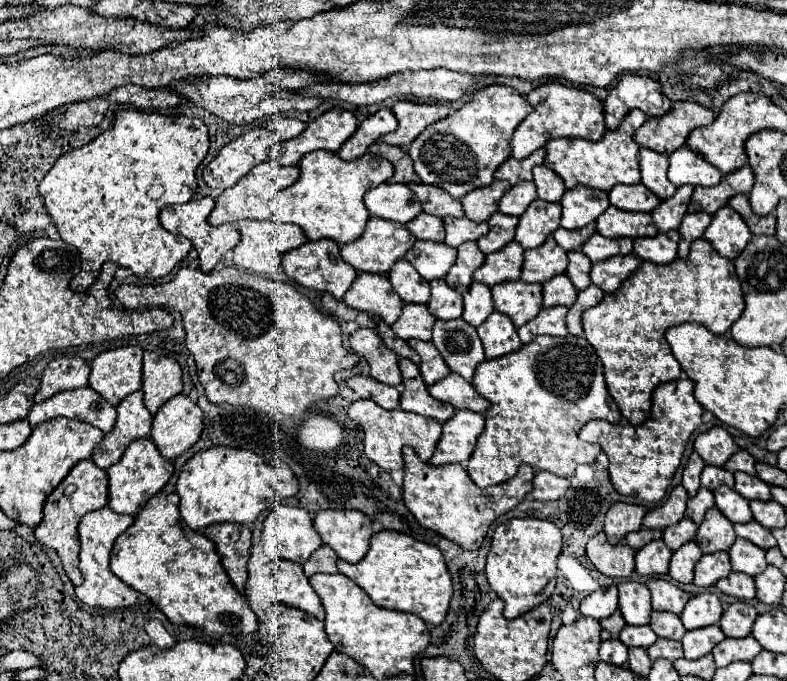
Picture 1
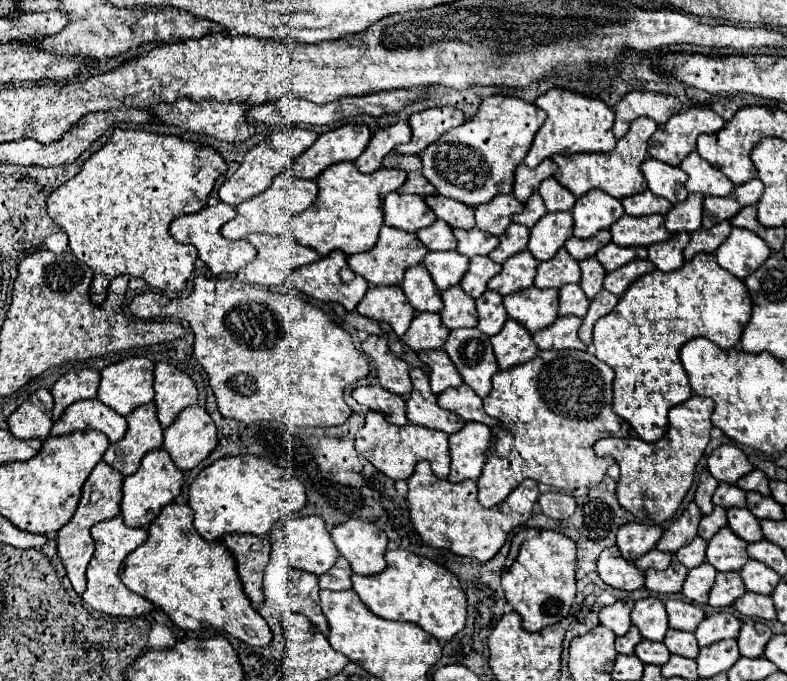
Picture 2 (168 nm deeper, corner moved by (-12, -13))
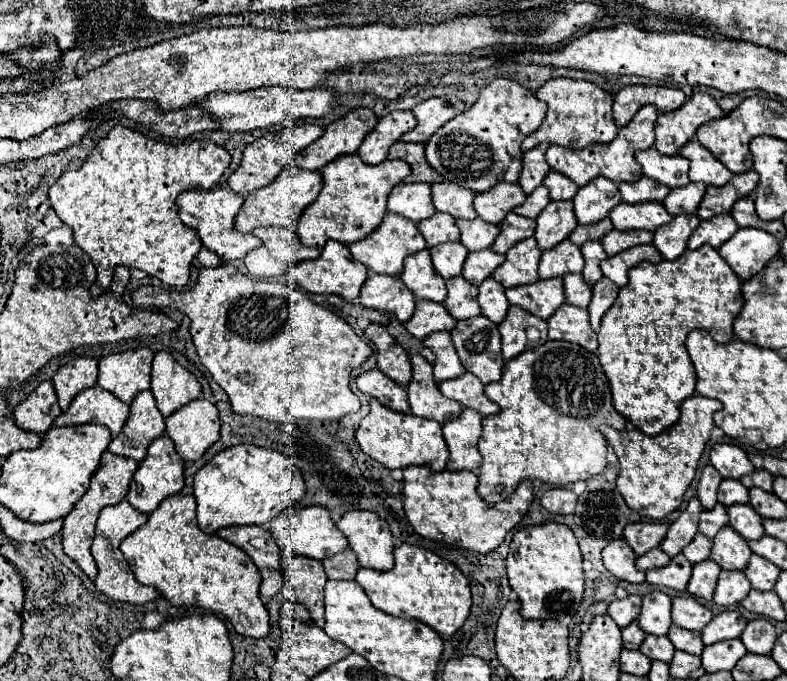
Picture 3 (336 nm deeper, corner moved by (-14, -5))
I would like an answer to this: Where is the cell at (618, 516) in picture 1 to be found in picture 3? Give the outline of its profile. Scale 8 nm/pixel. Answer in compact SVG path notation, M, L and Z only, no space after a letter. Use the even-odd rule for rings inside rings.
M636 522L636 524L626 526L624 538L634 548L636 556L642 556L648 550L660 546L666 532L668 532L666 522Z

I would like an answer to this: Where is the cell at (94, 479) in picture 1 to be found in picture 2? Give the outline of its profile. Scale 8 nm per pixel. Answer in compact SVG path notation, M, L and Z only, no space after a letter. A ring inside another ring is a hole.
M98 462L92 474L88 476L84 488L82 488L82 498L78 502L78 508L74 516L70 518L68 524L64 524L58 532L58 556L68 572L68 578L72 582L72 588L82 594L86 588L86 566L92 558L94 552L94 542L90 538L90 528L100 522L100 520L110 520L120 514L120 502L122 502L122 480L124 476L116 470L112 470L108 464Z

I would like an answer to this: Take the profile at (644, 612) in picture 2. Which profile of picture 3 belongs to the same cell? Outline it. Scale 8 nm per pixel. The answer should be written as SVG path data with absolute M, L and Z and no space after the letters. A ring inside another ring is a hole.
M652 592L642 598L642 612L638 616L640 628L646 634L654 636L666 636L668 628L672 624L670 620L670 608L672 602L664 592Z

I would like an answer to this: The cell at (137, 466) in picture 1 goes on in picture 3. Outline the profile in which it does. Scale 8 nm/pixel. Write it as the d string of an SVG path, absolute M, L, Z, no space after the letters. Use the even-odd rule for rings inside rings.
M162 434L150 444L148 456L140 462L140 468L136 470L136 474L132 478L132 484L130 484L126 500L138 512L150 514L150 512L154 512L160 506L160 502L164 498L168 498L172 494L178 494L182 490L182 486L184 486L184 460L176 454L174 442L166 434Z

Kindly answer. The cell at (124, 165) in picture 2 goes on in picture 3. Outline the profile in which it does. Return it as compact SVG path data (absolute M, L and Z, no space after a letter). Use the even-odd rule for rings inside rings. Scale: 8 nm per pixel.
M114 126L106 138L102 138L88 154L86 162L74 170L62 174L50 188L50 202L58 218L72 226L76 244L92 258L96 266L96 282L90 288L92 296L100 296L112 282L114 268L126 264L156 276L168 286L186 286L190 276L190 262L202 248L198 234L178 218L176 196L184 190L210 190L230 164L230 154L212 140L194 140L190 144L164 144L144 138L142 134Z

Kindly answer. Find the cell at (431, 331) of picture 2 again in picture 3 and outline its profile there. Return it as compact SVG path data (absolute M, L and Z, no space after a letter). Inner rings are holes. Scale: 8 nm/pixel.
M418 300L414 316L404 324L406 330L416 336L418 340L424 340L430 332L438 330L452 330L456 320L446 312L446 308L432 300Z

